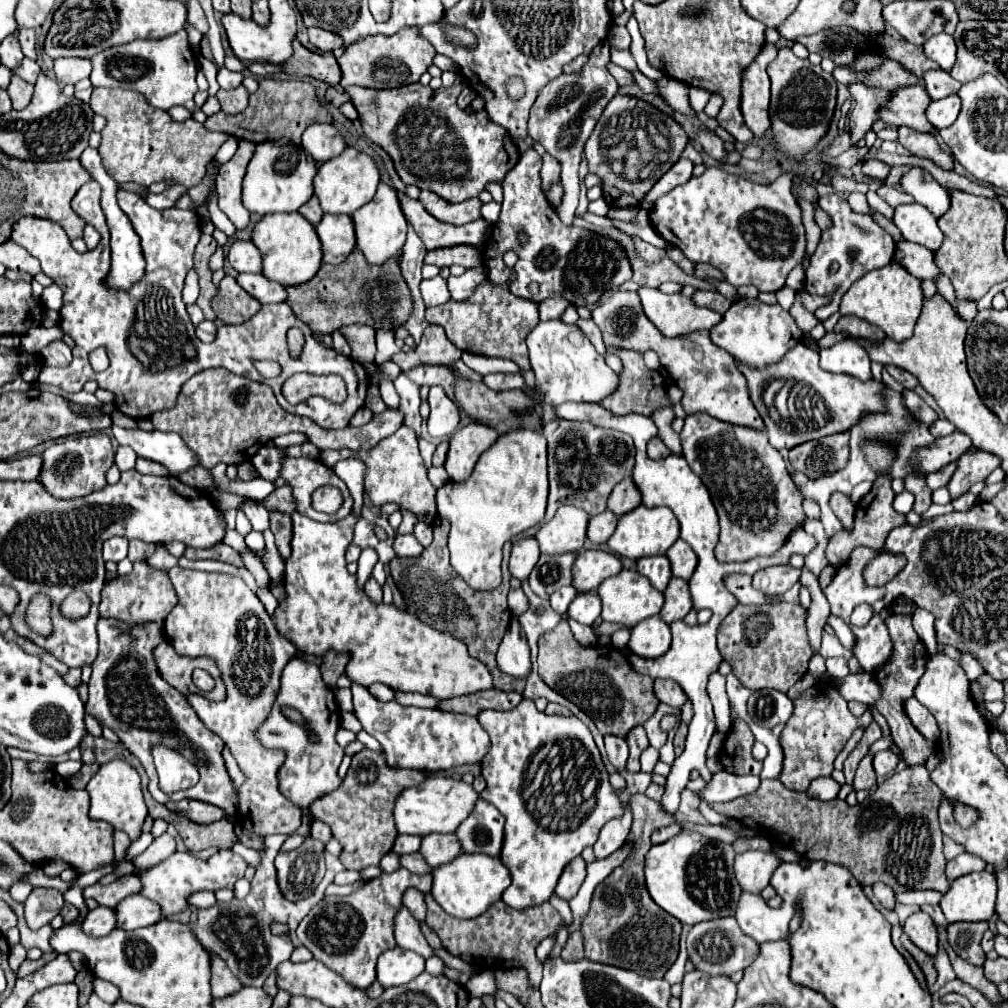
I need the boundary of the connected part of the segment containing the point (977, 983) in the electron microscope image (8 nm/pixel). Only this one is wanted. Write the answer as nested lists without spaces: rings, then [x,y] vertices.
[[[939,929],[939,939],[943,941],[943,945],[945,945],[947,953],[949,953],[949,959],[951,959],[951,965],[953,965],[957,977],[959,977],[961,981],[969,983],[971,987],[977,987],[983,995],[987,995],[987,999],[989,999],[991,1003],[999,1003],[999,997],[1001,997],[1001,995],[999,995],[999,991],[997,991],[995,983],[991,983],[991,981],[985,979],[983,967],[975,967],[975,965],[971,965],[971,963],[965,963],[959,955],[955,955],[955,953],[951,951],[951,947],[947,945],[947,933],[945,933],[943,929]]]

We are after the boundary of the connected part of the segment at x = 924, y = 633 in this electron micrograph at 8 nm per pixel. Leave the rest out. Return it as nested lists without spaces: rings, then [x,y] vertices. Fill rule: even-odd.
[[[917,609],[917,611],[913,613],[913,627],[915,627],[915,631],[921,635],[921,641],[925,643],[925,647],[927,647],[927,651],[929,651],[931,655],[937,653],[933,621],[935,621],[933,615],[931,615],[929,611],[925,611],[925,609]]]

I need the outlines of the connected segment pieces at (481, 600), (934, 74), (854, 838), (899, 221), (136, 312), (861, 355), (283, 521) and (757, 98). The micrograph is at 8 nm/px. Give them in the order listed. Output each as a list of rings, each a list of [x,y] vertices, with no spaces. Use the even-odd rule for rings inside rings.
[[[435,517],[431,527],[433,527],[433,543],[427,549],[423,549],[423,553],[413,561],[403,559],[401,571],[391,571],[393,581],[397,583],[399,591],[405,597],[407,611],[417,615],[421,621],[429,623],[431,627],[447,631],[457,639],[461,639],[467,645],[469,653],[481,659],[489,667],[489,671],[493,673],[495,689],[523,693],[523,679],[503,675],[503,671],[499,671],[495,661],[497,647],[511,619],[509,607],[507,607],[507,591],[509,591],[507,565],[503,567],[503,583],[499,587],[491,591],[475,591],[453,571],[453,567],[449,567],[449,549],[447,549],[449,521],[443,517]]]
[[[937,69],[937,71],[927,71],[923,75],[923,83],[925,83],[925,89],[929,93],[931,99],[943,99],[947,95],[953,95],[959,91],[961,83],[955,81],[947,71],[943,69]]]
[[[907,767],[901,773],[893,773],[885,779],[873,795],[869,795],[863,803],[849,807],[841,799],[833,801],[819,801],[811,799],[807,793],[797,793],[777,779],[761,781],[761,787],[747,797],[739,797],[729,803],[713,803],[711,807],[723,815],[735,817],[743,825],[751,827],[759,835],[767,835],[771,841],[779,841],[785,847],[797,851],[801,857],[815,861],[831,861],[837,865],[847,867],[861,885],[873,885],[877,881],[887,883],[893,887],[895,893],[913,891],[913,889],[935,889],[939,893],[949,891],[949,881],[945,877],[945,857],[941,849],[941,829],[937,821],[937,807],[941,801],[939,787],[931,781],[929,771],[925,767]]]
[[[919,203],[899,205],[895,209],[893,223],[899,227],[903,239],[923,245],[929,251],[937,251],[943,243],[943,233],[937,227],[937,219]]]
[[[91,181],[87,185],[81,187],[81,191],[73,197],[73,209],[75,213],[85,219],[85,223],[93,225],[99,235],[101,241],[93,251],[85,251],[85,253],[77,253],[71,247],[71,241],[67,237],[67,233],[53,221],[47,219],[37,219],[37,217],[23,217],[19,223],[15,223],[13,227],[13,235],[11,239],[25,247],[33,257],[37,257],[41,261],[41,269],[45,275],[53,277],[55,283],[63,289],[63,309],[61,309],[61,321],[59,325],[63,327],[63,331],[75,341],[75,349],[73,349],[73,361],[69,367],[63,369],[55,369],[55,367],[43,367],[39,381],[41,383],[49,383],[49,385],[59,385],[63,391],[67,393],[77,393],[83,389],[83,385],[89,379],[99,381],[99,387],[105,391],[111,391],[117,399],[123,397],[127,407],[117,407],[121,413],[125,413],[131,419],[149,419],[155,411],[165,411],[167,407],[175,407],[177,395],[183,387],[183,383],[187,379],[191,379],[195,373],[203,371],[203,369],[211,369],[211,367],[223,367],[229,369],[235,375],[243,375],[255,381],[261,381],[261,373],[255,369],[255,361],[261,359],[273,359],[279,361],[283,367],[283,373],[277,379],[269,379],[269,385],[273,387],[277,401],[281,407],[292,414],[301,415],[301,417],[309,417],[313,423],[317,423],[323,429],[343,429],[349,425],[351,417],[355,415],[355,411],[359,411],[365,403],[365,395],[367,395],[367,387],[369,387],[369,379],[367,373],[361,373],[361,387],[359,387],[359,379],[355,373],[355,361],[323,347],[311,333],[311,329],[295,317],[295,313],[291,311],[291,307],[287,303],[275,303],[275,305],[263,305],[261,311],[257,315],[253,315],[251,321],[241,323],[241,325],[225,325],[217,331],[217,339],[213,343],[203,343],[197,339],[195,335],[195,327],[191,325],[191,319],[187,313],[186,305],[182,300],[182,291],[184,287],[185,275],[187,271],[193,267],[193,251],[195,245],[199,243],[201,237],[201,227],[199,227],[199,217],[191,211],[179,211],[179,209],[153,209],[149,207],[139,195],[129,193],[129,191],[117,191],[117,203],[121,207],[121,211],[131,219],[131,225],[135,229],[135,233],[141,237],[141,249],[143,249],[143,257],[147,261],[145,267],[145,275],[129,289],[129,291],[121,291],[121,289],[113,289],[107,287],[107,275],[109,275],[109,227],[105,223],[105,215],[101,211],[99,205],[99,197],[101,197],[101,187],[97,181]],[[291,327],[299,327],[305,333],[305,347],[303,347],[303,355],[301,359],[291,359],[289,351],[287,351],[287,331]],[[97,347],[105,347],[107,349],[107,357],[109,357],[109,369],[105,369],[103,373],[95,373],[89,365],[89,353]],[[295,373],[311,373],[311,375],[329,375],[329,373],[337,373],[343,377],[343,381],[347,383],[347,401],[343,401],[343,405],[337,405],[333,401],[327,401],[323,397],[309,397],[305,403],[299,405],[289,405],[283,395],[281,395],[281,385],[285,379],[289,379]]]
[[[845,339],[841,343],[835,343],[829,349],[821,349],[821,369],[829,373],[845,373],[853,375],[861,381],[871,379],[871,367],[869,367],[869,355],[855,339]]]
[[[269,511],[269,513],[271,513],[269,529],[275,535],[275,543],[277,543],[281,557],[287,559],[287,555],[291,555],[291,535],[293,535],[291,533],[291,517],[285,513],[279,513],[279,511]]]
[[[765,45],[755,57],[753,65],[743,73],[741,87],[741,113],[745,125],[753,131],[755,139],[763,139],[765,131],[771,127],[769,121],[769,75],[767,65],[777,57],[775,45]]]

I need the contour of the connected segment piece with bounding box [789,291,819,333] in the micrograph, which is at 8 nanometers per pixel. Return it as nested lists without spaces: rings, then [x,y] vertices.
[[[797,291],[797,299],[795,299],[793,307],[789,309],[789,313],[795,317],[795,321],[797,321],[797,325],[801,327],[801,331],[807,333],[807,331],[811,331],[819,321],[817,321],[817,317],[815,317],[813,313],[809,313],[809,311],[803,307],[799,293],[801,293],[801,291]]]

